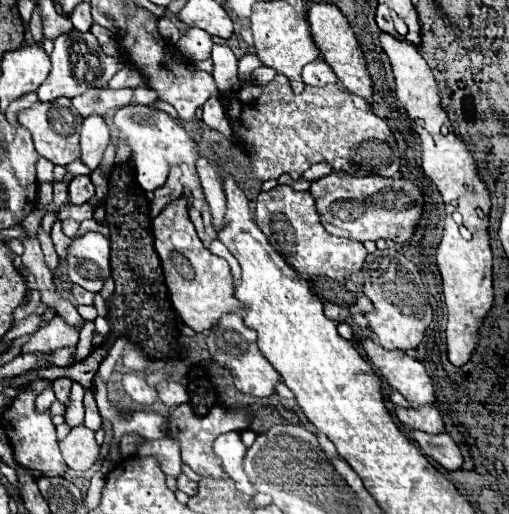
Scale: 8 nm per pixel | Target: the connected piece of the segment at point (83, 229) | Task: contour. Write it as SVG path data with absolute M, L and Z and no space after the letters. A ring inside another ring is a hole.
M94 219L85 220L80 224L79 230L75 237L82 236L83 234L90 232L90 231L97 231L103 232L107 238L110 236L110 230L107 225L102 225L97 223Z

